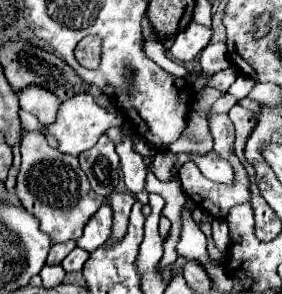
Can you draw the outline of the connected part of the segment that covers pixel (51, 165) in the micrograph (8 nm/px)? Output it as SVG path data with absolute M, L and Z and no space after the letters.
M28 132L22 138L22 166L18 172L16 196L22 206L40 220L40 230L46 232L52 242L78 240L82 236L82 228L102 206L104 196L96 194L90 188L86 174L82 172L78 158L68 156L52 148L40 132Z

